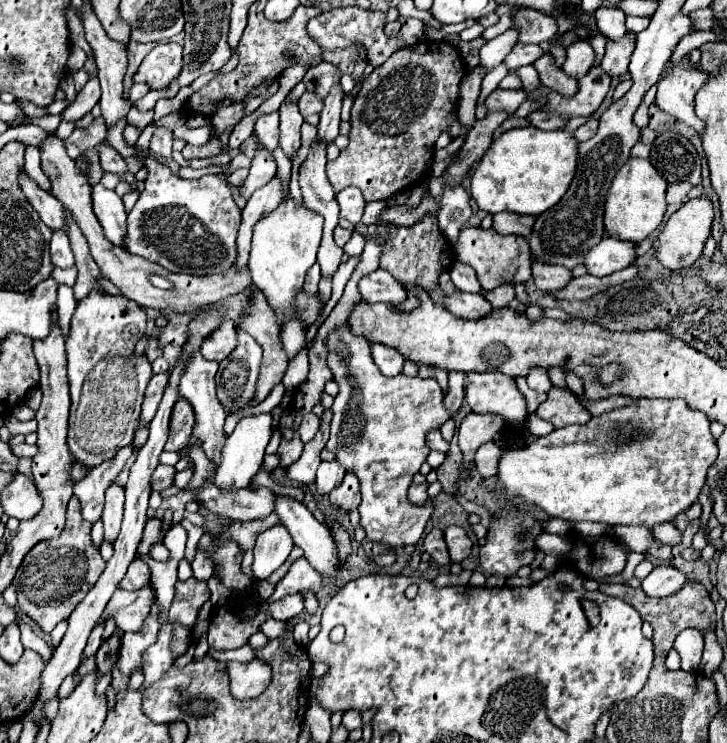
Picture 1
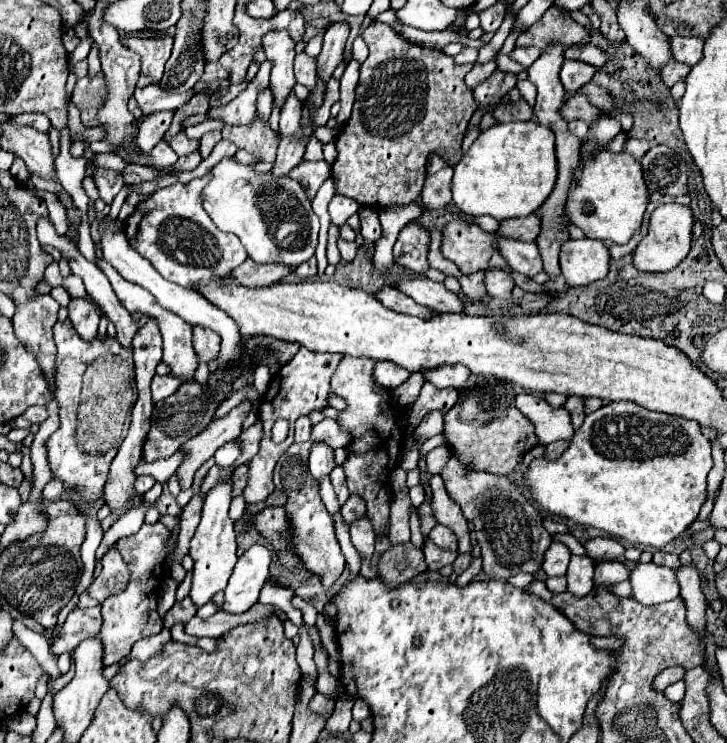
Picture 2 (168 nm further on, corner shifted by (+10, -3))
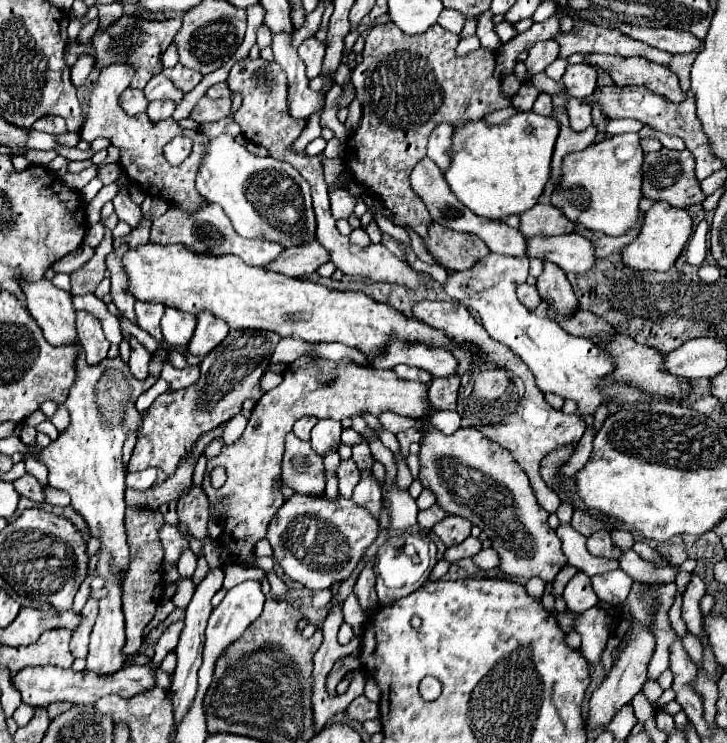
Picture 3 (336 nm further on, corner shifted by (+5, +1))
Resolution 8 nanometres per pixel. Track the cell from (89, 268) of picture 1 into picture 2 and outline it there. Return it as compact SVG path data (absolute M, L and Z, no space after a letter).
M87 296L87 298L71 298L67 310L69 310L69 320L73 322L75 330L85 340L95 338L101 314L99 314L99 306L91 300L91 296Z

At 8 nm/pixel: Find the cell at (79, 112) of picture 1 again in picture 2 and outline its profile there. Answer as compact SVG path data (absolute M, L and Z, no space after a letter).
M95 43L93 44L92 49L90 50L90 53L87 57L87 61L89 65L88 75L90 77L98 75L101 72L101 63L99 58L99 50Z

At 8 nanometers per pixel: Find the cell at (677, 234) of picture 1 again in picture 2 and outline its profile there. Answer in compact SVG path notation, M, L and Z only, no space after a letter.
M661 204L651 214L651 224L647 236L639 242L633 252L633 264L643 272L667 272L681 264L691 250L691 228L693 210L683 204Z

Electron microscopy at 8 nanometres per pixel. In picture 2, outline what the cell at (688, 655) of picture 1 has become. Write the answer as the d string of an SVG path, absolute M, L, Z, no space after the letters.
M679 680L677 684L671 684L669 688L665 688L665 696L667 696L671 702L683 700L683 694L685 694L685 680Z

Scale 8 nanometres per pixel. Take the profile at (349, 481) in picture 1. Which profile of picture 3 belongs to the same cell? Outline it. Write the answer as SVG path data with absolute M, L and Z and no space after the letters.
M352 458L342 460L336 474L338 474L338 480L340 480L340 494L344 498L350 498L354 486L358 484L358 468L356 468L354 460Z

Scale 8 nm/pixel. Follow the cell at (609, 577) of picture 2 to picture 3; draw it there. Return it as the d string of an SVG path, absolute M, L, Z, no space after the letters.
M612 570L600 576L592 576L592 590L596 592L598 600L608 604L620 604L626 600L634 580L624 570Z

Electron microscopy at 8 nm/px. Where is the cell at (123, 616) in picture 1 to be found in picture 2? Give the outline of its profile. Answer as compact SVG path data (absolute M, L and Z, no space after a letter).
M101 604L93 606L93 608L77 608L73 610L65 624L61 626L59 638L51 644L51 652L55 656L63 654L63 652L71 652L75 650L83 640L87 638L97 638L99 630L101 630Z

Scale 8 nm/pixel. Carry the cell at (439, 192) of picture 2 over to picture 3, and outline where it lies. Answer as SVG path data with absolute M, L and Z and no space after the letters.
M442 122L432 130L430 140L428 140L428 158L434 160L440 170L446 170L446 166L450 166L448 148L450 148L452 130L454 126L450 126L448 122Z

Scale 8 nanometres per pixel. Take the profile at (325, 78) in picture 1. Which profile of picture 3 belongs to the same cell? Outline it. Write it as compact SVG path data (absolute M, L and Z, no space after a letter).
M310 36L310 38L306 38L300 44L298 54L300 54L302 62L306 64L306 76L308 76L308 80L316 78L322 72L322 62L324 62L326 46L320 40L316 40L314 36Z

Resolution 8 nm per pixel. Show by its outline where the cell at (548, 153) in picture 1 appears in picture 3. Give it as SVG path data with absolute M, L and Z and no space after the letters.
M520 112L504 124L486 124L484 120L472 120L454 128L452 146L450 146L450 168L444 172L444 178L456 198L468 206L474 214L484 218L504 220L510 214L522 214L536 204L550 178L550 160L554 144L558 138L558 122L552 116L540 116L536 112Z

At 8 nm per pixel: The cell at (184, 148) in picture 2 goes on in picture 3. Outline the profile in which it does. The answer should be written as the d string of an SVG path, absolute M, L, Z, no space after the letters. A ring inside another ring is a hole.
M118 64L118 66L108 66L106 70L100 72L98 82L92 88L90 94L90 104L88 104L88 112L86 112L86 122L80 130L80 138L86 142L92 142L98 136L104 136L110 140L112 146L116 146L120 150L120 170L122 174L126 174L126 178L136 184L138 188L142 188L146 194L152 196L160 196L170 204L180 206L182 210L186 210L188 214L194 214L200 210L200 206L206 202L194 188L194 180L196 180L196 170L198 170L198 162L202 156L202 150L206 150L206 142L208 136L202 134L200 130L182 130L174 118L166 118L158 124L150 124L146 112L136 116L128 116L120 104L118 104L118 96L124 92L124 88L130 86L130 78L134 76L134 70L130 70L130 66L126 64ZM174 136L190 136L194 146L190 156L180 164L180 166L170 166L162 154L162 148L174 138Z

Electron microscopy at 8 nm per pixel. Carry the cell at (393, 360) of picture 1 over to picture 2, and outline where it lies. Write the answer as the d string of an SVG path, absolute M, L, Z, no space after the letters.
M383 360L383 362L375 362L373 376L375 376L375 380L377 380L381 386L393 390L393 388L397 388L401 382L407 380L409 372L407 372L405 368L401 368L401 366L393 366L393 362Z

